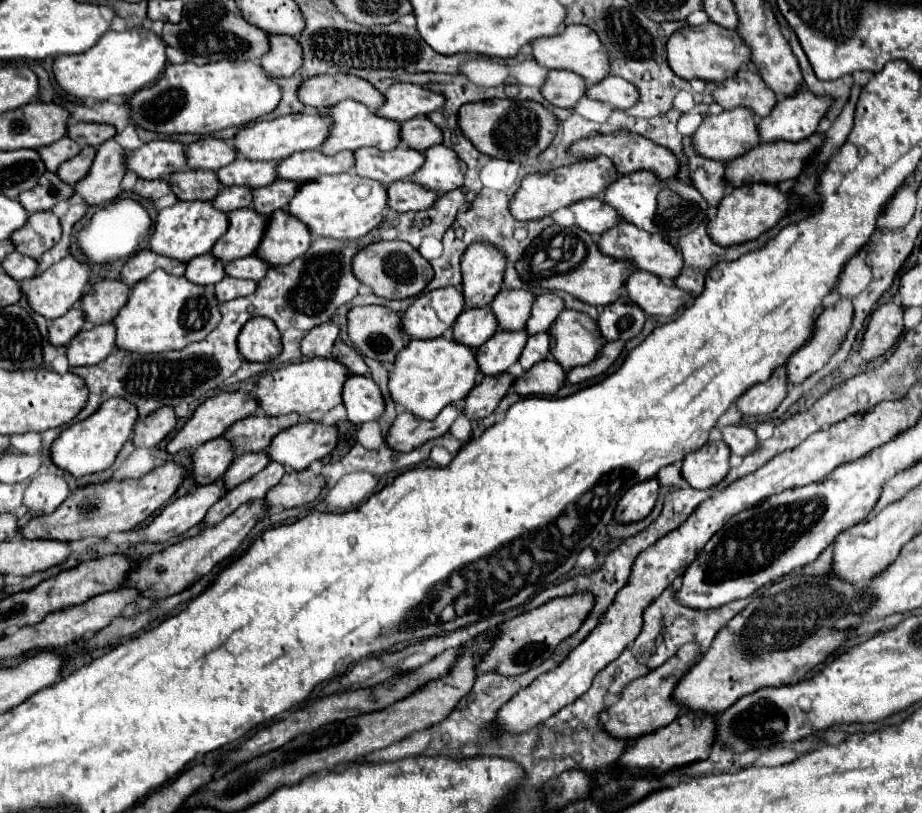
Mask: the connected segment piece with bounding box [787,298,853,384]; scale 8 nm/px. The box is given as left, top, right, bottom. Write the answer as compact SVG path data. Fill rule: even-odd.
M839 298L835 302L835 306L831 308L825 308L817 320L815 320L815 328L813 328L813 336L809 338L809 342L805 346L801 346L797 352L793 352L791 360L787 362L787 374L789 374L789 382L791 384L801 384L809 374L821 370L827 360L839 350L841 342L845 340L849 328L851 328L851 322L853 322L853 304L849 298Z

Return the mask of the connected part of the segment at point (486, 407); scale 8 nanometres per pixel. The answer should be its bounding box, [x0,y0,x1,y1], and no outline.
[463,372,515,420]

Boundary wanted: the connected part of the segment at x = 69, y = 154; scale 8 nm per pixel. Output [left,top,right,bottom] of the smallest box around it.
[39,136,81,172]

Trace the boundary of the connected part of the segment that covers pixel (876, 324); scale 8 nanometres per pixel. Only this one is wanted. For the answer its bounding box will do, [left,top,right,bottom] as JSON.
[859,302,905,362]

